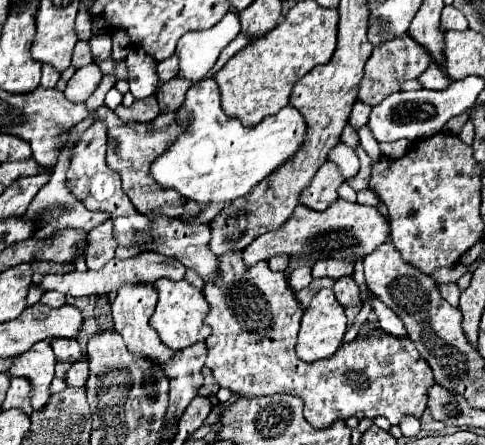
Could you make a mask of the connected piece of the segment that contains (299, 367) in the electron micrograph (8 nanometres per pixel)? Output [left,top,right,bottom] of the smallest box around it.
[205,252,435,428]

